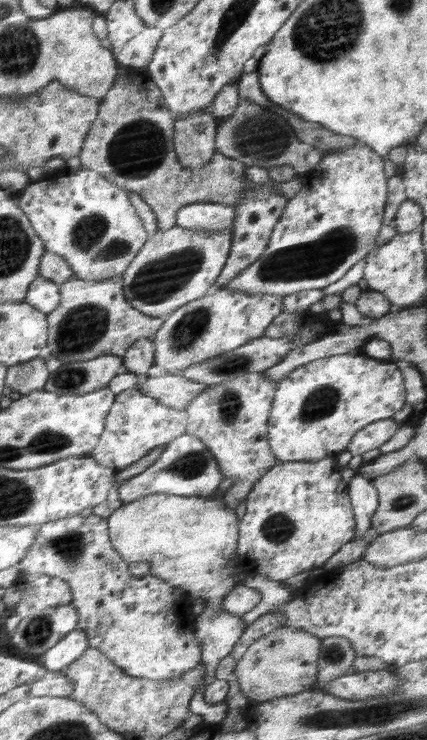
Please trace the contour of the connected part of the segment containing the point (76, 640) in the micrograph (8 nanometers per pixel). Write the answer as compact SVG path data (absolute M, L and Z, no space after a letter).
M76 628L60 639L54 647L49 648L48 653L40 657L39 660L50 672L63 672L80 658L88 647L87 634Z

